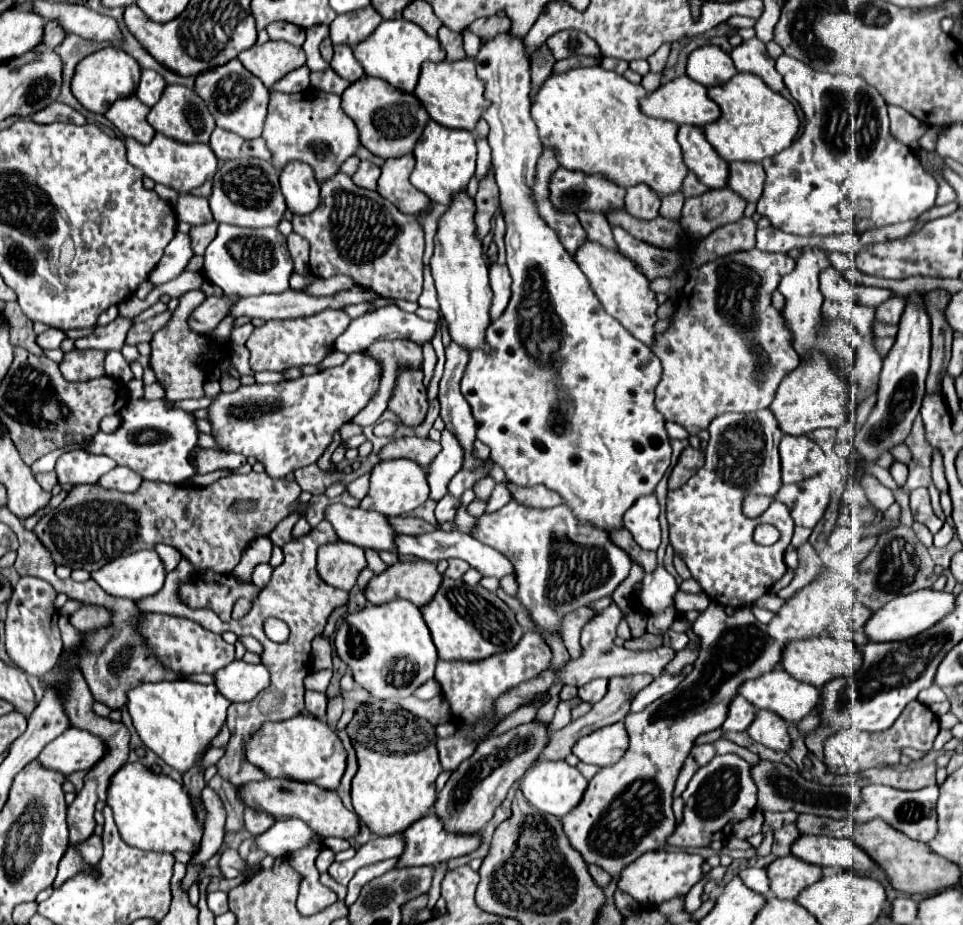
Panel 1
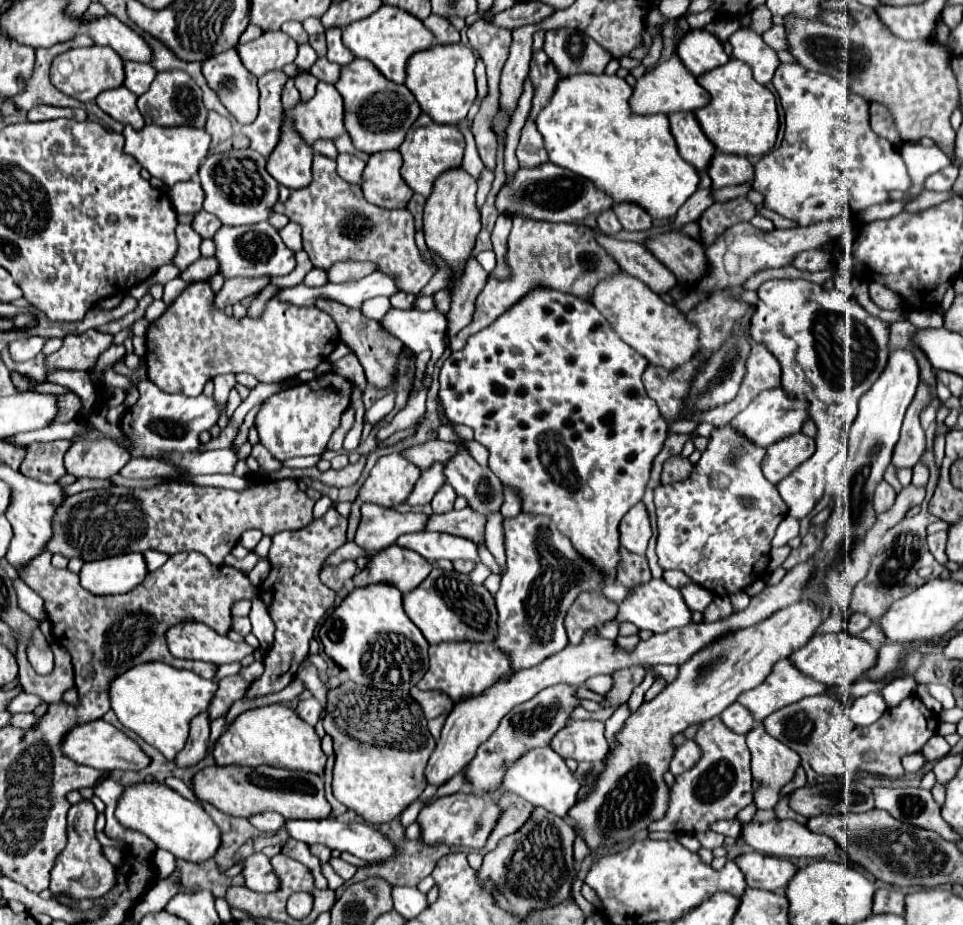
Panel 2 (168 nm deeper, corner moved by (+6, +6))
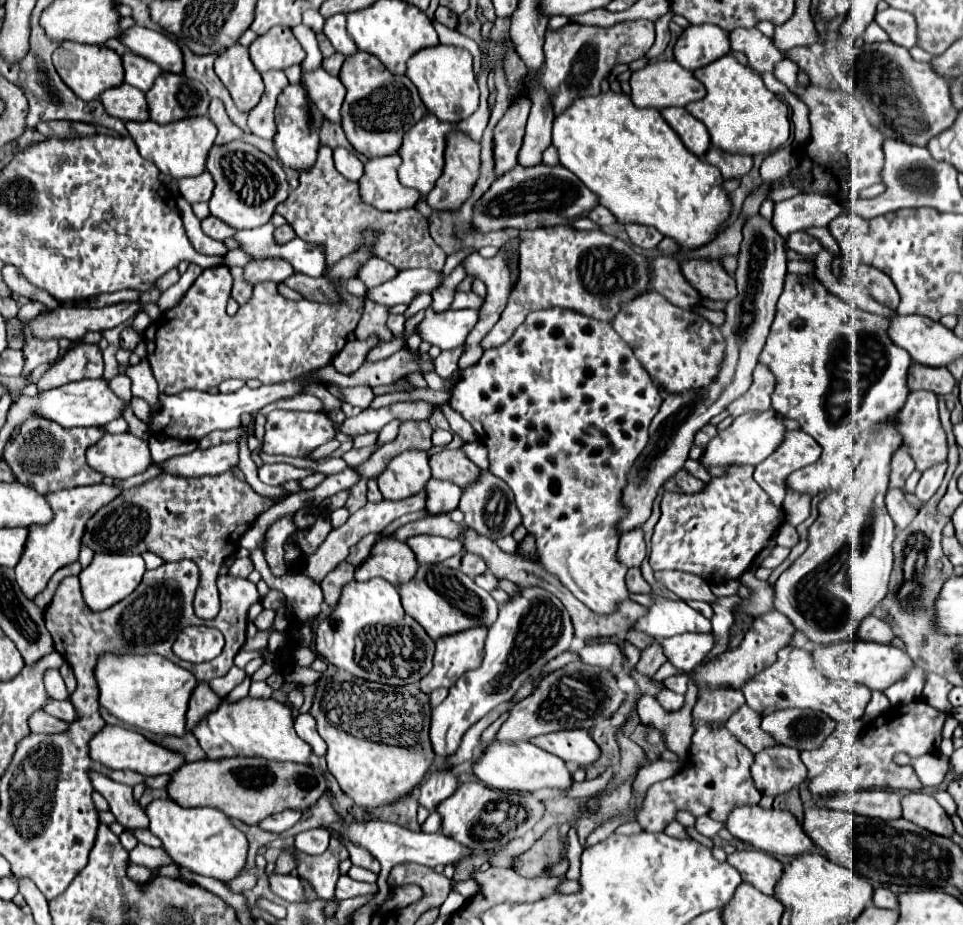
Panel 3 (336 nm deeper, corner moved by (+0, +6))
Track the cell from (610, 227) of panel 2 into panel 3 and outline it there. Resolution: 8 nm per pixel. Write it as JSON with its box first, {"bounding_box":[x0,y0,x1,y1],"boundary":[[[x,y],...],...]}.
{"bounding_box":[589,206,617,226],"boundary":[[[595,206],[595,208],[589,212],[589,218],[591,218],[593,222],[597,222],[599,226],[613,226],[613,224],[617,224],[617,222],[615,222],[615,216],[613,216],[605,206]]]}

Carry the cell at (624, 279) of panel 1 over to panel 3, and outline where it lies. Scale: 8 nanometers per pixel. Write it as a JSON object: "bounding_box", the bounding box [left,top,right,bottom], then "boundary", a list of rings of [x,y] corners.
{"bounding_box":[611,290,723,392],"boundary":[[[647,290],[647,294],[639,294],[631,298],[631,302],[625,302],[611,324],[615,332],[633,348],[649,376],[661,382],[667,392],[703,388],[717,376],[719,362],[723,360],[723,336],[719,328],[691,310],[671,306],[671,302],[655,290]]]}

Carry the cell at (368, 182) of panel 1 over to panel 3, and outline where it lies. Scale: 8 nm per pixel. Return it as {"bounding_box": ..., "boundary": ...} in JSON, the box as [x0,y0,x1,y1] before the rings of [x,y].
{"bounding_box":[335,148,363,182],"boundary":[[[335,148],[335,166],[345,178],[349,178],[353,182],[359,182],[359,178],[363,176],[361,160],[347,148]]]}

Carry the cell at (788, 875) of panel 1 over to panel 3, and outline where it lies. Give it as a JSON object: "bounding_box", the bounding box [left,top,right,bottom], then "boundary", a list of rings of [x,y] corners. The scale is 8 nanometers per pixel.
{"bounding_box":[727,850,783,894],"boundary":[[[739,850],[727,856],[727,862],[739,870],[743,882],[755,886],[763,894],[773,894],[777,880],[783,874],[783,864],[767,852]]]}

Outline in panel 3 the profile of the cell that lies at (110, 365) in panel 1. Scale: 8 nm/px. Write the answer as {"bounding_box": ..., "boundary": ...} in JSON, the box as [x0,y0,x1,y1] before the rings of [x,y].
{"bounding_box":[125,358,159,406],"boundary":[[[143,358],[139,364],[129,366],[125,370],[125,374],[131,378],[133,382],[133,396],[139,396],[143,400],[149,402],[149,406],[157,406],[157,394],[159,394],[159,386],[155,382],[155,376],[151,374],[151,366],[147,362],[147,358]]]}

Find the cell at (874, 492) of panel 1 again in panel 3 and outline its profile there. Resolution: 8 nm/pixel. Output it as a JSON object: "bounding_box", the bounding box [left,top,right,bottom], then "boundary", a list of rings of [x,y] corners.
{"bounding_box":[885,488,915,530],"boundary":[[[891,488],[885,496],[885,504],[887,504],[887,510],[895,522],[895,526],[901,530],[905,528],[913,518],[915,518],[915,510],[909,506],[909,502],[905,500],[903,492],[899,488]]]}

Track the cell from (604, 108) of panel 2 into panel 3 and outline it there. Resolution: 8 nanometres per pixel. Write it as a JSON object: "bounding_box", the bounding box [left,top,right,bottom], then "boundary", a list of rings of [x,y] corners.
{"bounding_box":[551,90,731,248],"boundary":[[[607,90],[597,96],[577,98],[567,110],[555,116],[551,138],[559,152],[559,164],[569,168],[591,192],[595,192],[599,202],[609,208],[621,224],[639,222],[655,226],[663,236],[671,236],[683,246],[697,248],[713,240],[719,224],[729,218],[731,204],[727,192],[721,188],[723,178],[719,170],[691,154],[675,130],[667,126],[659,110],[639,110],[623,92]]]}

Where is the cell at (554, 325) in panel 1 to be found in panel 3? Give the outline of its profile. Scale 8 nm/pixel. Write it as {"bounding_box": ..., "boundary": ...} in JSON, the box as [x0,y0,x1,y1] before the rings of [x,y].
{"bounding_box":[449,308,663,614],"boundary":[[[563,308],[537,310],[527,314],[525,322],[515,330],[515,334],[503,346],[485,350],[477,364],[463,368],[459,374],[461,378],[451,388],[449,406],[475,428],[479,440],[489,448],[489,462],[491,462],[489,470],[501,480],[505,480],[507,486],[513,490],[515,504],[523,518],[523,526],[527,528],[529,534],[537,538],[539,564],[545,566],[551,574],[559,576],[559,580],[593,612],[597,614],[615,612],[617,604],[629,598],[629,590],[625,586],[625,574],[629,568],[623,566],[617,558],[617,546],[621,534],[615,534],[615,522],[623,518],[623,506],[619,506],[619,502],[623,502],[623,486],[627,484],[627,470],[631,470],[631,462],[639,458],[639,454],[649,442],[649,424],[661,408],[663,394],[655,388],[649,374],[643,370],[643,366],[639,366],[639,360],[635,358],[633,350],[623,342],[623,338],[619,338],[619,334],[615,334],[609,322],[599,322],[597,318],[585,318],[585,314],[579,314],[575,310],[563,310]]]}

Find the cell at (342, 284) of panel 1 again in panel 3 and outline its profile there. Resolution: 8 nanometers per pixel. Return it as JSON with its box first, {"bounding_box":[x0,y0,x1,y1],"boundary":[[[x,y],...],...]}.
{"bounding_box":[357,258,397,286],"boundary":[[[369,258],[359,270],[357,270],[357,278],[367,286],[379,286],[381,282],[387,282],[393,278],[397,270],[385,262],[385,260],[379,260],[379,258]]]}

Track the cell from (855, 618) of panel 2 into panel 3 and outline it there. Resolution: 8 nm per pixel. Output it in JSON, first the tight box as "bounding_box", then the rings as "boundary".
{"bounding_box":[859,616,893,644],"boundary":[[[867,616],[859,626],[859,638],[861,640],[873,640],[873,642],[889,644],[891,638],[893,638],[893,632],[883,620],[879,620],[875,616]]]}

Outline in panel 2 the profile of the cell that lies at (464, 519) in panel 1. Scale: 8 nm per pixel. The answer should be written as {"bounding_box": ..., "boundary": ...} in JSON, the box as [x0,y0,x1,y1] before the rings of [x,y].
{"bounding_box":[478,544,503,574],"boundary":[[[483,544],[478,548],[479,557],[483,564],[485,564],[492,573],[503,574],[503,569],[497,564],[493,555],[489,552],[486,545]]]}

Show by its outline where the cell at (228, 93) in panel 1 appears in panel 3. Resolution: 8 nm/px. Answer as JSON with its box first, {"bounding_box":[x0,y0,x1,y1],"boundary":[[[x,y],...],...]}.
{"bounding_box":[215,44,263,114],"boundary":[[[235,44],[221,52],[215,60],[215,74],[225,84],[241,112],[247,114],[255,104],[259,104],[263,94],[263,80],[249,60],[249,50],[245,46]]]}

